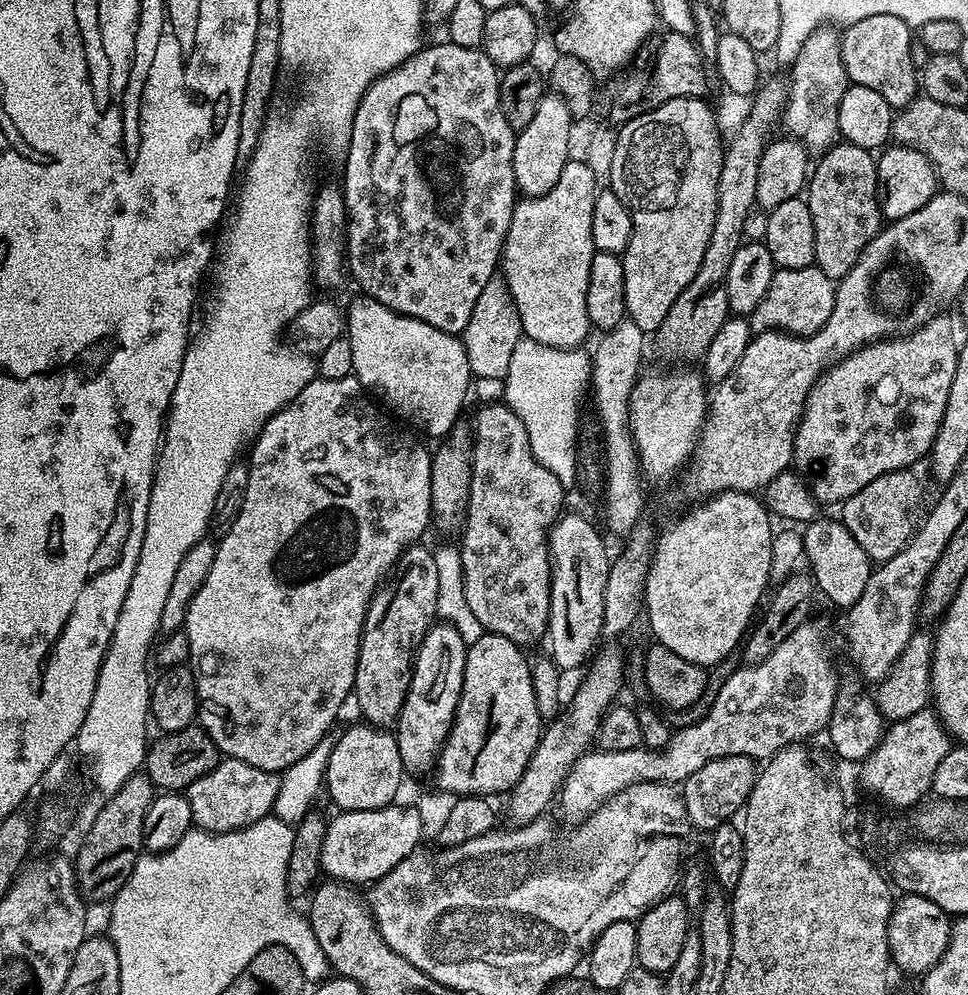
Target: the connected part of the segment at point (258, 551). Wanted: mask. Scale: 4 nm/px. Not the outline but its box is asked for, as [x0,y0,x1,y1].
[182,374,434,774]

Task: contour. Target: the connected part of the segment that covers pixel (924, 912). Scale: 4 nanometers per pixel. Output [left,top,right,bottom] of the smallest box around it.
[888,895,952,978]

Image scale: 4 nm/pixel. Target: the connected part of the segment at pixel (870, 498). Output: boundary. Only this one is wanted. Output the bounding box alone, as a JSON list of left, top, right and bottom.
[842,468,924,562]

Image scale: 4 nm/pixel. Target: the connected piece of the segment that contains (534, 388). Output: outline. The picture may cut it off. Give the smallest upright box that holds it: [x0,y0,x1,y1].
[503,338,592,490]

